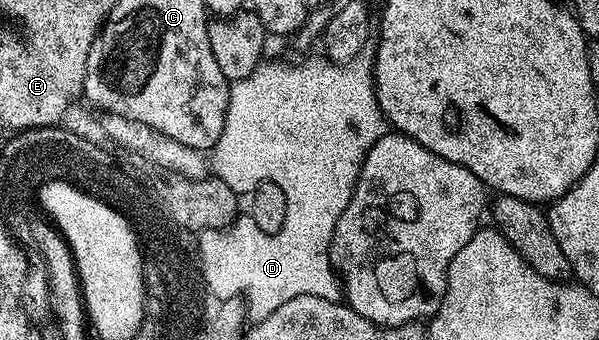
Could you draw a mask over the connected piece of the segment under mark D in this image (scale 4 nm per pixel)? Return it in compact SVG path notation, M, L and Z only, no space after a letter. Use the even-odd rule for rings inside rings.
M364 45L362 52L358 52L358 56L354 56L354 60L349 62L332 62L323 56L308 58L305 62L294 63L293 66L288 62L268 61L261 61L260 67L254 72L250 72L250 76L246 80L238 80L229 85L226 124L222 128L222 136L218 136L218 144L213 146L210 151L210 160L214 164L216 177L222 180L222 184L226 184L230 188L242 188L245 192L251 192L263 182L278 184L278 188L282 188L282 192L286 195L286 217L283 227L276 234L264 234L260 228L251 225L251 219L247 215L242 214L237 222L222 231L221 241L205 244L199 250L198 255L198 266L202 271L203 285L208 290L212 289L217 294L217 299L241 298L246 307L247 317L253 323L266 320L266 316L270 316L270 312L274 312L282 304L286 304L286 300L294 300L294 296L322 296L322 300L341 301L342 283L336 271L332 269L332 261L328 255L334 228L338 224L338 216L342 216L342 212L346 212L346 204L350 204L364 157L368 155L370 148L374 144L378 144L378 140L382 140L382 136L389 133L390 130L388 119L385 118L376 99L376 83L372 81L372 64L376 61L375 45Z

